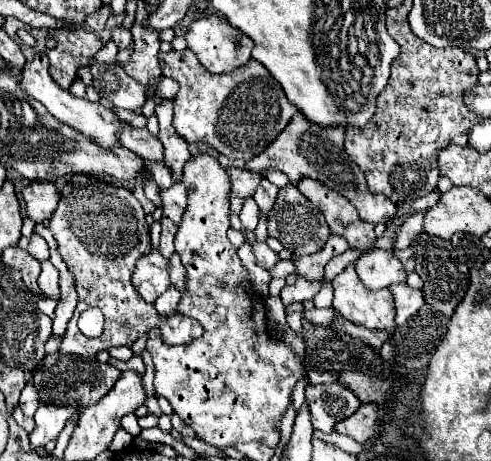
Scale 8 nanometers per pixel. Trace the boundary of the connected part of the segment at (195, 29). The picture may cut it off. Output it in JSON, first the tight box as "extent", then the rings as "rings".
{"extent":[185,16,253,74],"rings":[[[207,16],[203,20],[193,22],[185,34],[185,40],[187,40],[189,48],[197,54],[199,62],[207,70],[213,70],[215,74],[229,74],[237,66],[243,66],[245,62],[251,60],[251,46],[253,44],[249,42],[249,38],[243,32],[239,32],[231,24],[227,24],[223,16]]]}

